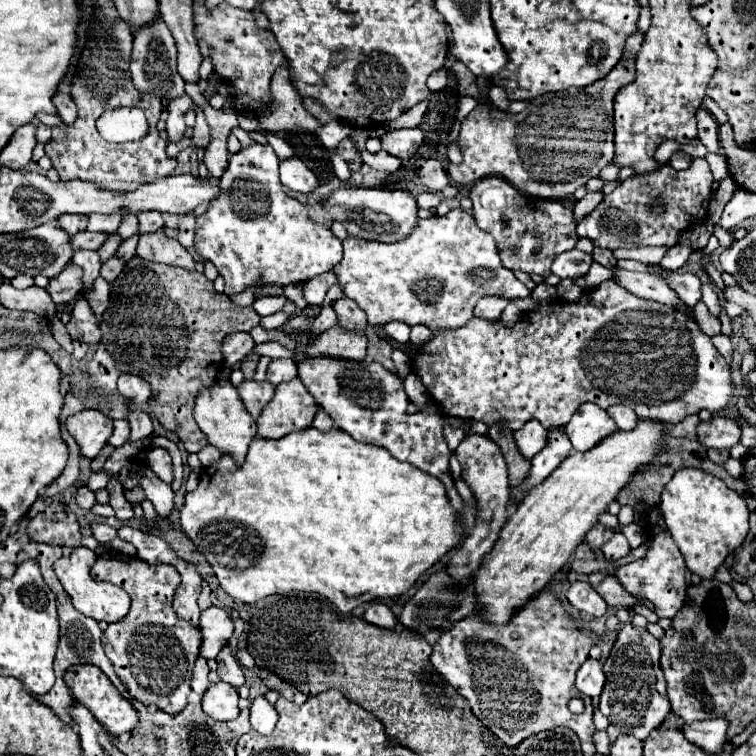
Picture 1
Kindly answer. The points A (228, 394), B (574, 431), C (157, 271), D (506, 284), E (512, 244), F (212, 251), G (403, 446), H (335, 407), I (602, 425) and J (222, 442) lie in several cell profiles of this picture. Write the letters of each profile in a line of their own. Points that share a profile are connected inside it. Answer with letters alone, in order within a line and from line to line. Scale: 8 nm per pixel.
A J
B I
C
D
E
F
G H

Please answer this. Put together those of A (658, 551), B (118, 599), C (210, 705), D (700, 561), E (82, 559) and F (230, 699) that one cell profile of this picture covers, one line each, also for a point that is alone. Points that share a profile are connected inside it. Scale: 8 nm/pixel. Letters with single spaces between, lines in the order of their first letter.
A
B E
C F
D

